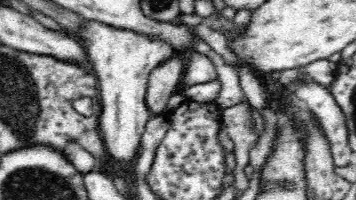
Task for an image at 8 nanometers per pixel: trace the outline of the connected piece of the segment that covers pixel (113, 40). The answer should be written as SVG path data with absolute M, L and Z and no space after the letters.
M82 18L81 25L75 29L78 39L82 41L92 63L92 72L98 79L100 105L102 108L99 119L99 130L103 134L107 147L107 156L119 161L133 161L138 157L140 143L147 123L152 119L146 105L146 90L148 77L152 71L163 62L169 61L175 55L176 48L162 40L162 37L152 37L129 29L119 29L99 21Z

